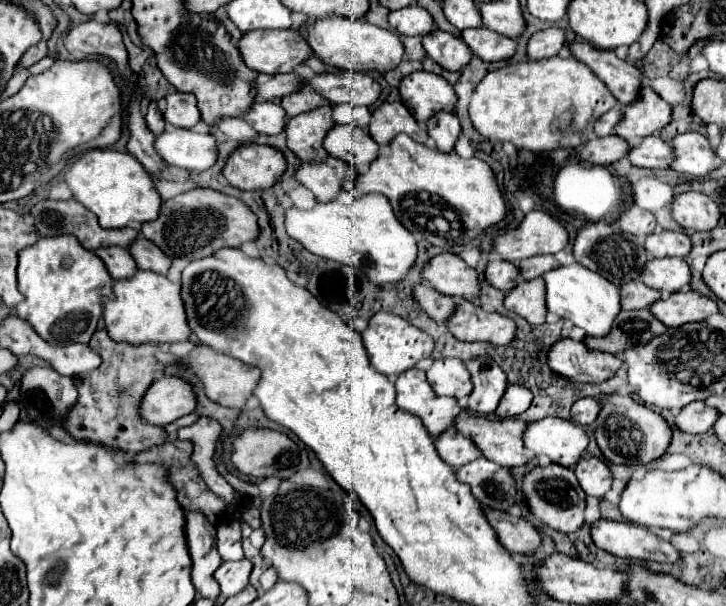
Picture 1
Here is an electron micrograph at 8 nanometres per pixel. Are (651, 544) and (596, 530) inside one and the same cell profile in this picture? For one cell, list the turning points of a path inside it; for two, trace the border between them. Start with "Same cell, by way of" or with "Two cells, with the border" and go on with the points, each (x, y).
Same cell, by way of (602, 532)

